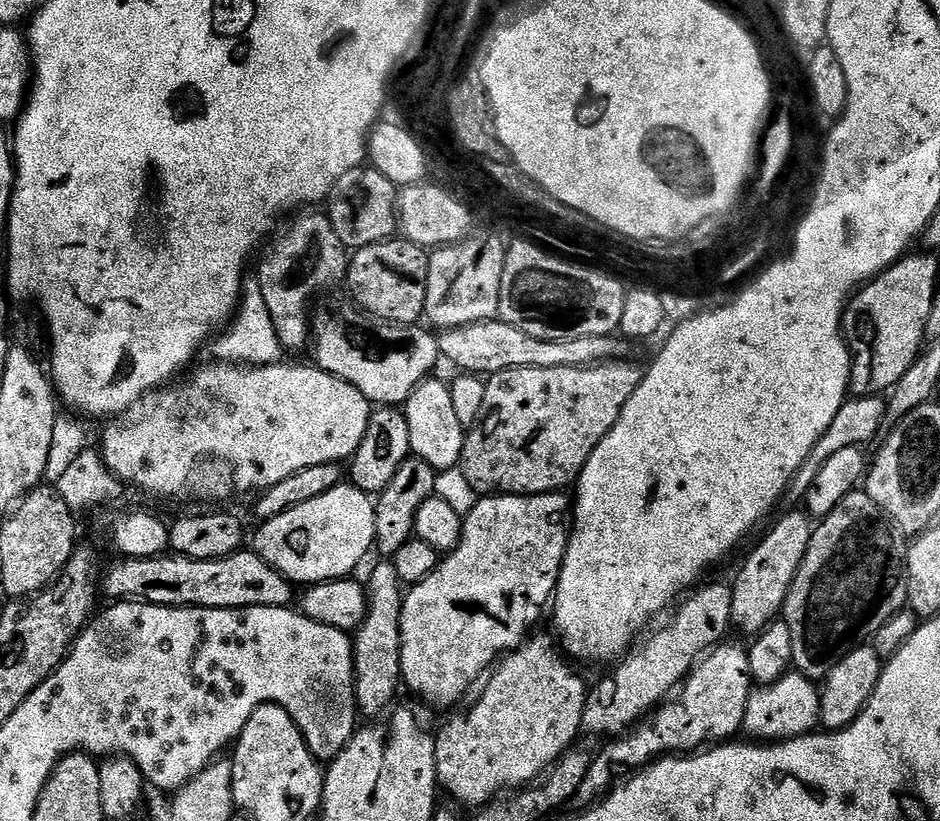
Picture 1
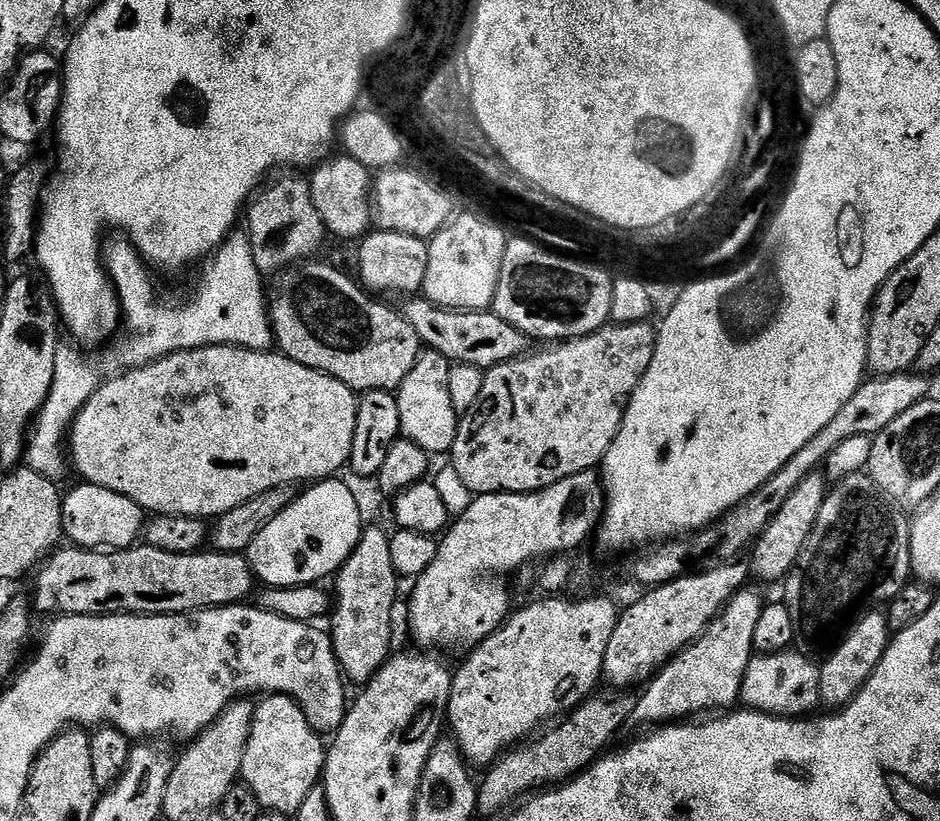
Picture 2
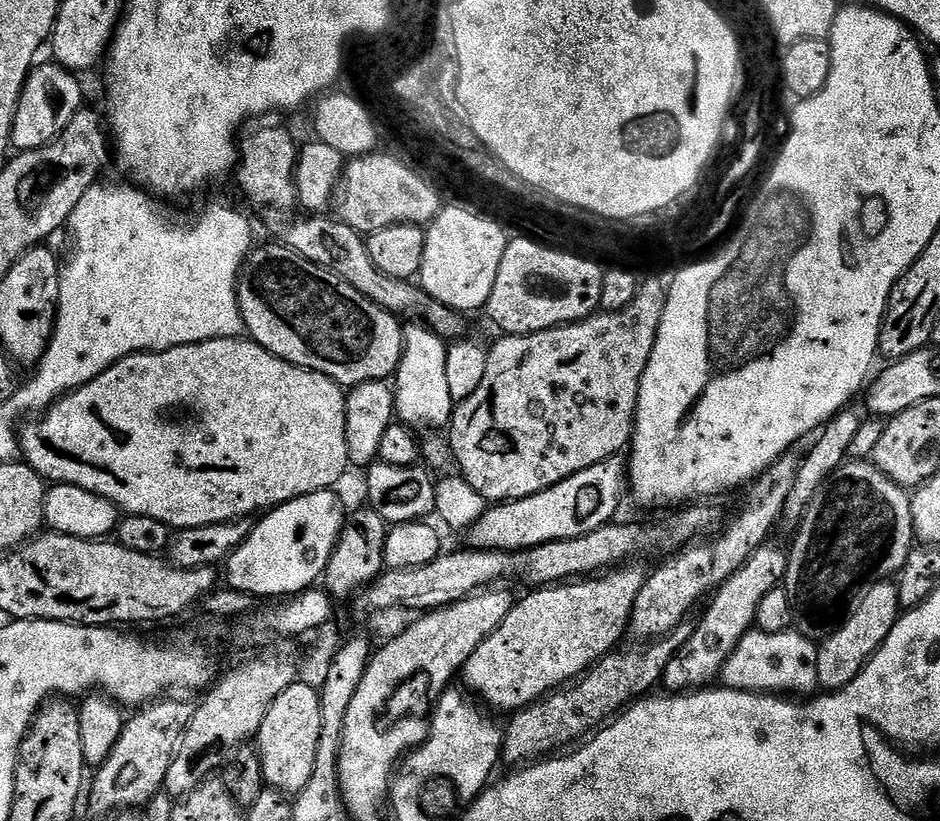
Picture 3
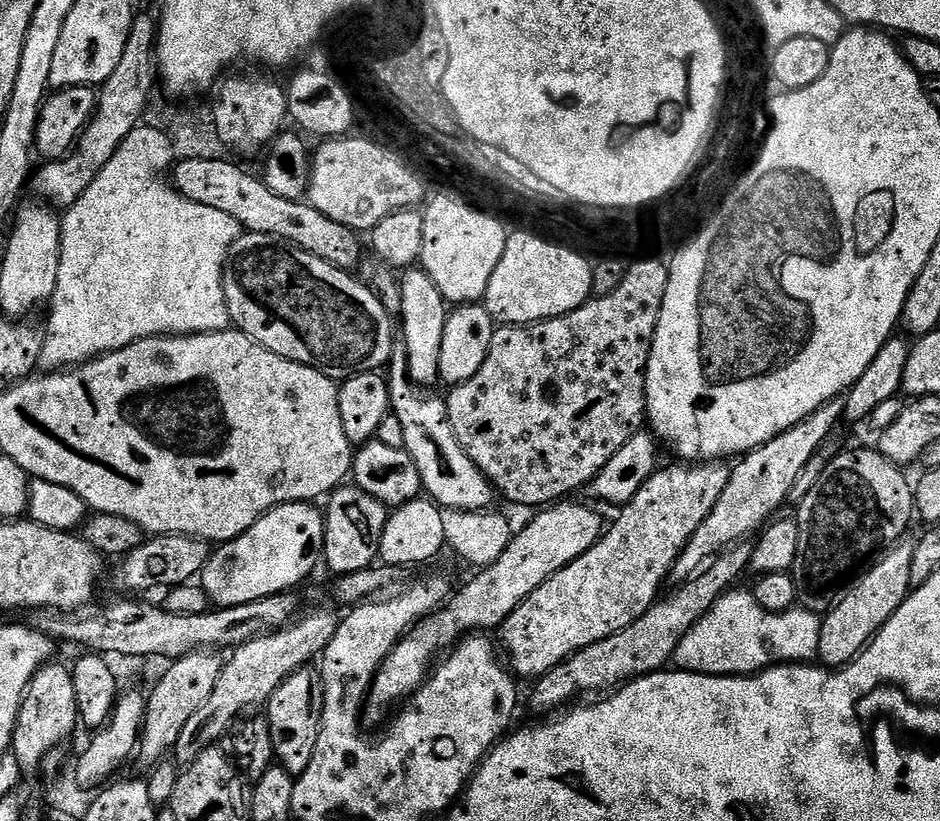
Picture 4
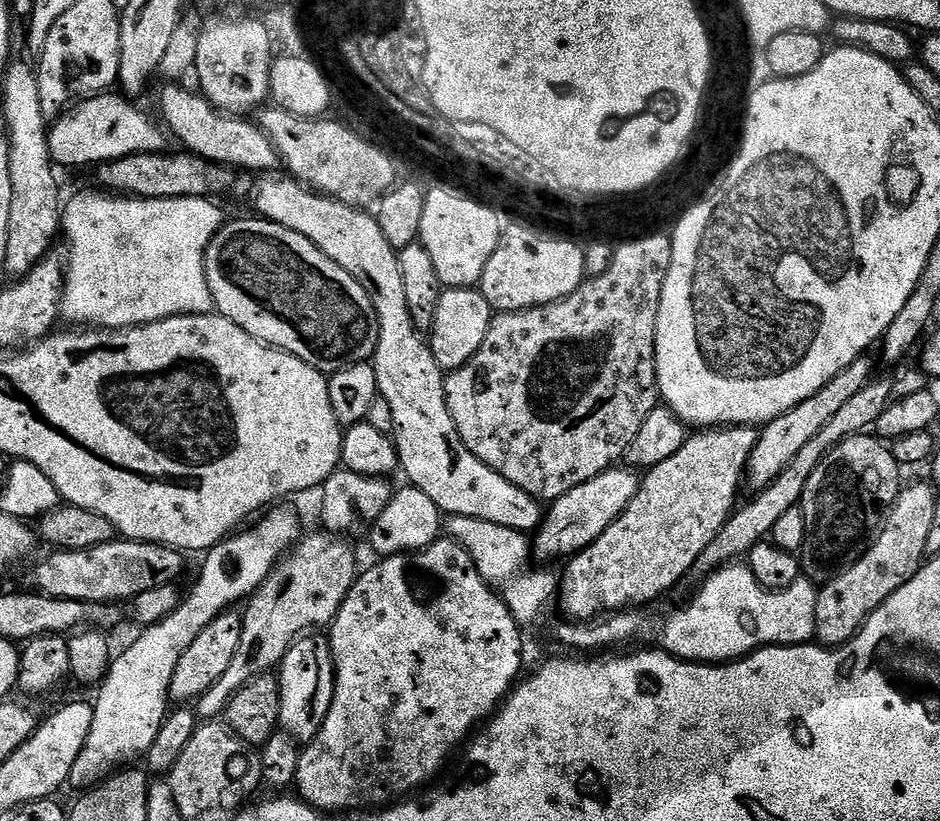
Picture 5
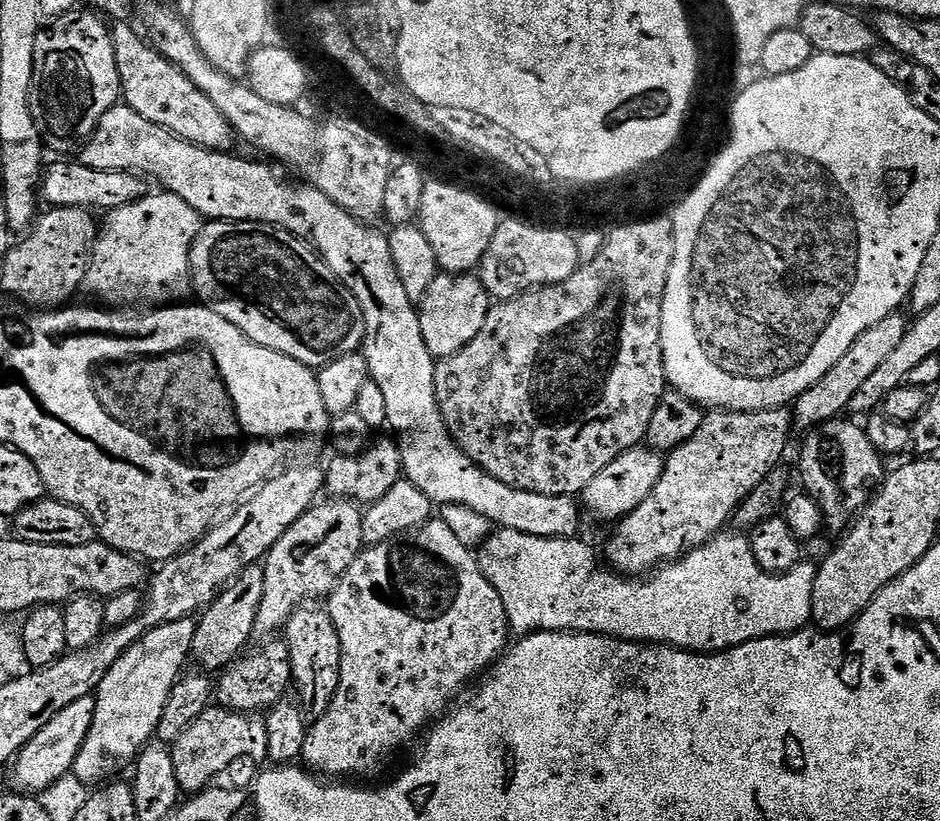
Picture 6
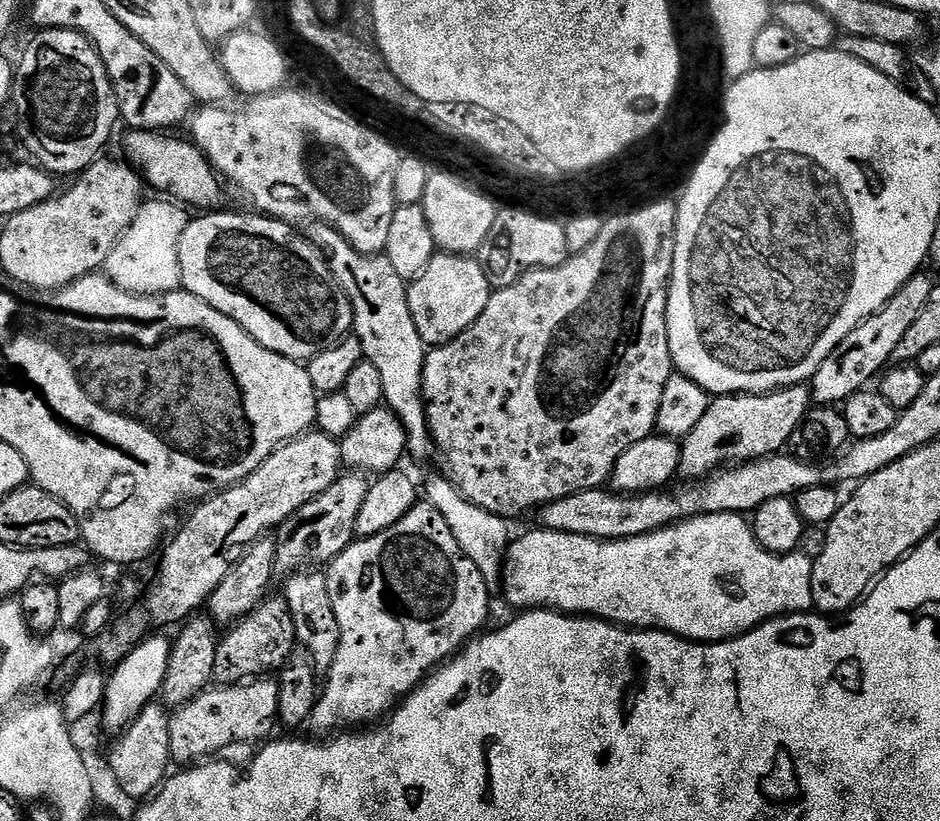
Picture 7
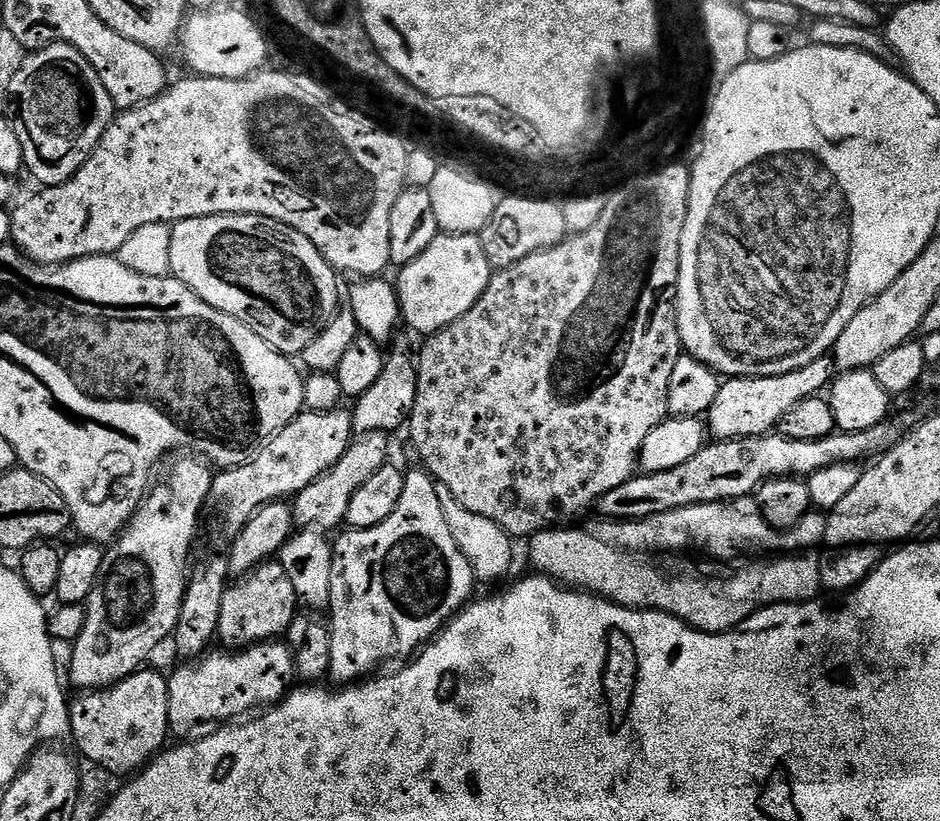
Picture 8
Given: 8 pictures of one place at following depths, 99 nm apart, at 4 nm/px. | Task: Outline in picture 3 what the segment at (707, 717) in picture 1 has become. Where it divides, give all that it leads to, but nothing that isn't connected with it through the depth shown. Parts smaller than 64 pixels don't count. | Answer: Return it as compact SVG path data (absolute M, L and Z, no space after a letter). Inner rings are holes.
M775 542L758 546L754 554L734 573L721 588L707 601L708 609L701 620L695 621L696 629L690 634L690 642L678 650L674 658L670 658L670 666L666 666L663 687L669 693L683 694L703 690L719 677L721 668L734 654L738 642L755 625L758 602L762 602L762 594L770 594L770 590L781 587L784 575L788 572L788 552L780 549Z

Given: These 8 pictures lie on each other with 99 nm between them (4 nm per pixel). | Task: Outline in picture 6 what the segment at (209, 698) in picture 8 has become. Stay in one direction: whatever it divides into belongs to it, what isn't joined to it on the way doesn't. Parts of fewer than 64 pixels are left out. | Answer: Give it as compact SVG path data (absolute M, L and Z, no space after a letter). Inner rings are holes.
M209 706L202 714L198 714L198 718L194 718L192 722L184 730L180 737L171 741L170 751L172 761L174 762L174 778L178 778L178 786L181 793L195 794L204 791L213 783L212 780L219 772L224 772L231 766L235 760L240 760L243 756L252 756L255 752L258 754L264 752L266 746L266 722L264 716L260 714L249 714L247 712L232 712L228 708L219 706Z

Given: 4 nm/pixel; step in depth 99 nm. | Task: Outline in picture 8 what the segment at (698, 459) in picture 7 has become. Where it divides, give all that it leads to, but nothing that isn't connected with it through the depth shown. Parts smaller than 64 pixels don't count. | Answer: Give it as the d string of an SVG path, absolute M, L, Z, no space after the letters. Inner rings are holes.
M831 355L802 366L802 370L790 370L790 374L777 376L738 376L723 381L706 417L706 432L713 441L741 440L775 433L782 418L794 410L806 398L819 396L833 383L834 361Z

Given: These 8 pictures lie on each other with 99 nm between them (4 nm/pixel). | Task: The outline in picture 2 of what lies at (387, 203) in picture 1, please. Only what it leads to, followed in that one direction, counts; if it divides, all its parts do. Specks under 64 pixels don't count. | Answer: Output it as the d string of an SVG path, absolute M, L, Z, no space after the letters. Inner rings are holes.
M347 154L333 155L315 165L310 176L312 185L312 201L318 206L318 214L322 214L322 222L329 233L332 232L340 240L359 241L368 235L374 224L372 210L373 173L362 162Z

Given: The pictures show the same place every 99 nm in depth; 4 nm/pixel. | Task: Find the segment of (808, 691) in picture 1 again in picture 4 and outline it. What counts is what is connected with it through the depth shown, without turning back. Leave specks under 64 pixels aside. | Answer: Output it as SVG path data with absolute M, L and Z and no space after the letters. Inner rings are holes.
M751 591L728 592L692 627L676 648L674 664L681 672L700 672L704 676L751 676L774 664L806 664L818 657L821 617L809 608L797 606L785 612L762 610Z

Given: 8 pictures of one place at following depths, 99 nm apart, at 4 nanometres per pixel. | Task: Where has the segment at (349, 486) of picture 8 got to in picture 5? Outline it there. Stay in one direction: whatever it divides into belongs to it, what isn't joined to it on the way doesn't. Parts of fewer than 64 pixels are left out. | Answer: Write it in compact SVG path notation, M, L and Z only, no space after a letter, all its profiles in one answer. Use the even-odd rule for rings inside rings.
M327 530L312 532L296 541L290 551L281 559L280 563L272 569L272 572L262 582L262 586L257 592L253 592L243 609L242 638L238 638L238 650L234 650L234 658L230 661L230 666L226 669L226 674L206 690L199 700L195 701L194 711L201 721L212 722L223 717L226 706L242 686L246 686L254 678L271 673L279 669L280 663L284 660L284 655L290 650L290 646L301 636L311 633L313 630L324 630L336 619L338 610L346 598L346 594L352 588L352 583L356 581L358 567L356 568L356 556L352 553L352 548L347 539L342 536L333 535Z

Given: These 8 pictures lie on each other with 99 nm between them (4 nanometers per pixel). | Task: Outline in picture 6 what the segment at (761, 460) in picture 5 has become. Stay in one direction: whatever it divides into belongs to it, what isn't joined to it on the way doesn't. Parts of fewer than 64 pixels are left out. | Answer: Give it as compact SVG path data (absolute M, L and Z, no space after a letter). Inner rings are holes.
M898 311L882 318L878 326L870 326L870 330L862 333L858 342L854 342L854 346L850 346L850 350L846 350L846 354L842 354L842 358L838 358L838 362L834 362L834 366L830 366L830 370L826 370L814 386L810 386L810 390L794 401L794 424L797 429L815 430L827 420L843 417L848 412L850 398L858 394L859 388L874 375L875 368L902 343L910 323L909 317L904 315L903 311Z

